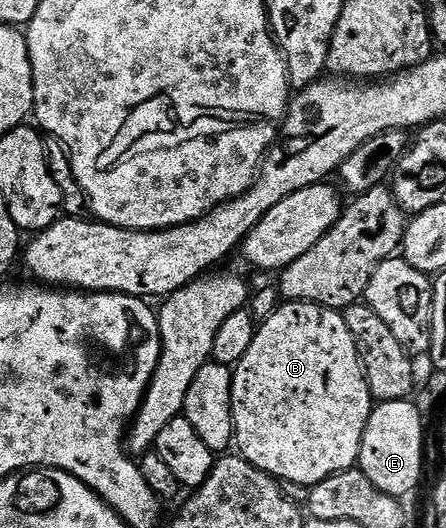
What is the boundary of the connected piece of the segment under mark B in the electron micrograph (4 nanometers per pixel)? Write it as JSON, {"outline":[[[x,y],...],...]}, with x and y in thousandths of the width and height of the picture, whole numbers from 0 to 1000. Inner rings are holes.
{"outline":[[[655,572],[632,574],[621,591],[608,595],[608,602],[583,608],[572,633],[572,648],[563,648],[554,670],[545,670],[545,678],[522,697],[518,761],[522,763],[522,822],[529,854],[547,864],[554,875],[563,875],[581,890],[610,902],[614,909],[637,913],[641,919],[677,917],[677,926],[684,928],[700,924],[704,917],[724,913],[724,905],[742,905],[800,879],[814,837],[814,814],[823,807],[823,792],[836,782],[841,771],[836,748],[823,731],[818,693],[809,688],[807,670],[800,669],[800,650],[791,644],[791,629],[778,625],[771,597],[753,583],[729,583],[720,576],[659,576]]]}

